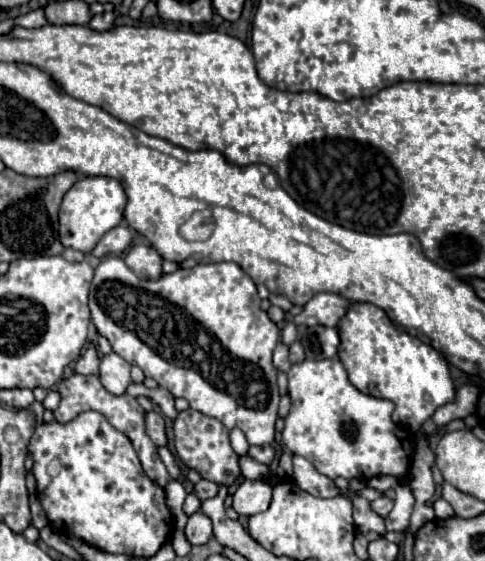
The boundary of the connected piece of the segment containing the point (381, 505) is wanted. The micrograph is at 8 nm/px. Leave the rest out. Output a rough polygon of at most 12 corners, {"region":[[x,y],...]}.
{"region":[[387,496],[373,500],[373,510],[379,516],[385,516],[393,508],[393,500]]}

